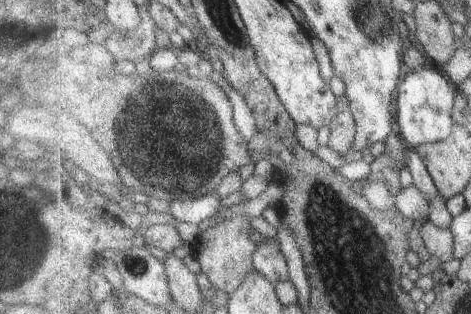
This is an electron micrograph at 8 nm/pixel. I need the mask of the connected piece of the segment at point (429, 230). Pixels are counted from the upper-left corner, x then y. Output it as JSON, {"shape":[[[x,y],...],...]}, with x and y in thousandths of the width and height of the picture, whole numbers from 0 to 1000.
{"shape":[[[909,701],[892,726],[892,748],[907,796],[932,825],[934,841],[966,822],[966,752],[958,723],[932,723]]]}

